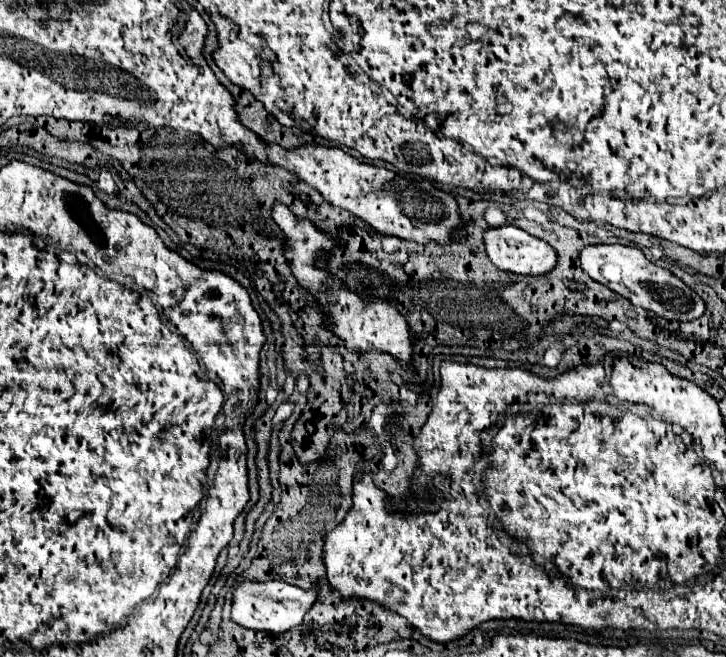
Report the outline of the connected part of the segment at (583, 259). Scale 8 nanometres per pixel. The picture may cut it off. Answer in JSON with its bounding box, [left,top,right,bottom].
[578,244,704,322]

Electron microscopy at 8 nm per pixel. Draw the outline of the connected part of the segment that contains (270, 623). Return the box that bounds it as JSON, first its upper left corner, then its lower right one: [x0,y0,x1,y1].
[232,580,320,634]

